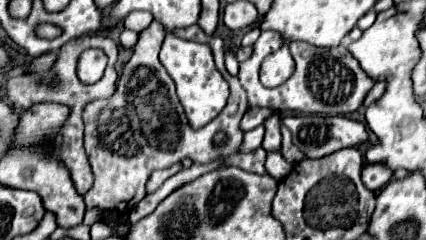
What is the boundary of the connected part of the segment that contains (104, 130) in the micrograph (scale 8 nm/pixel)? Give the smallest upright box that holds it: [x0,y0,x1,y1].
[82,20,266,213]

